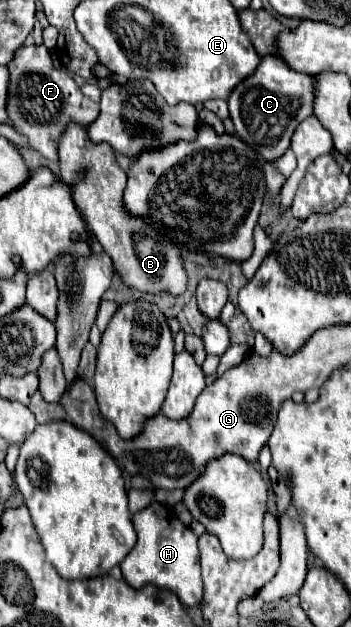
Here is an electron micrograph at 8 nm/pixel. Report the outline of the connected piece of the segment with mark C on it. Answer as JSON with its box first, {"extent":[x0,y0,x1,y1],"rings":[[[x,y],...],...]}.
{"extent":[230,55,314,161],"rings":[[[268,55],[262,57],[258,69],[240,81],[230,97],[230,117],[236,127],[236,135],[246,141],[258,155],[268,161],[278,159],[288,147],[290,137],[300,121],[312,115],[312,101],[314,101],[314,81],[306,73],[292,71],[280,59]]]}

